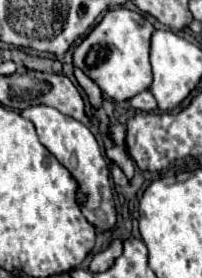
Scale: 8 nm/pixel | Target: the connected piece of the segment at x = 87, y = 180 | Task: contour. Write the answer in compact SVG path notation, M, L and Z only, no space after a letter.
M33 106L21 112L23 118L31 120L35 124L35 130L39 134L41 144L71 172L71 176L77 182L77 202L85 214L85 218L97 228L97 232L111 230L117 222L117 210L113 204L111 184L109 184L109 168L105 162L105 156L91 134L91 130L81 124L79 120L61 114L59 110L51 106Z

